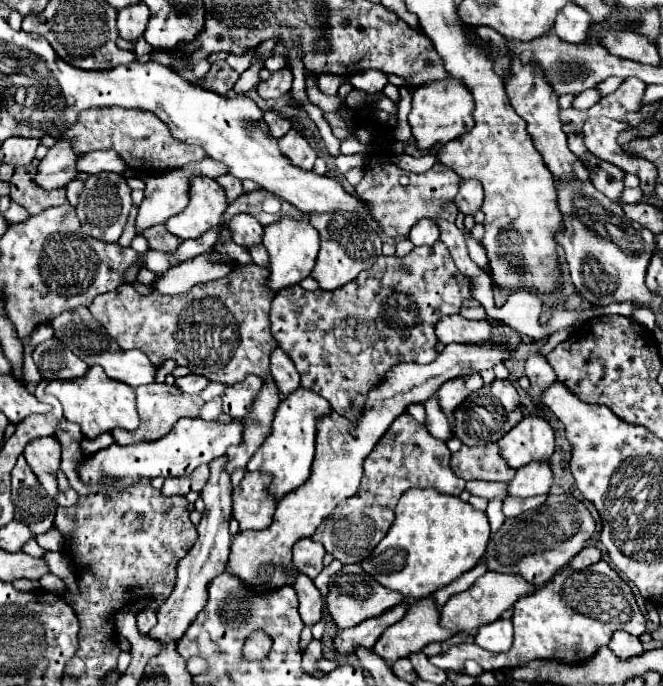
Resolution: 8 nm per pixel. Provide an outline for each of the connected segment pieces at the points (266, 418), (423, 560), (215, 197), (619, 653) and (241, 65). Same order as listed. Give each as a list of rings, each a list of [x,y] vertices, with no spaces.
[[[270,373],[262,381],[264,385],[252,403],[252,411],[242,419],[244,423],[242,443],[228,449],[228,463],[226,463],[228,473],[232,473],[238,467],[244,467],[250,461],[250,457],[258,451],[258,447],[264,443],[264,439],[272,433],[272,421],[280,397]]]
[[[432,487],[426,489],[408,489],[396,507],[396,519],[388,531],[388,535],[376,545],[376,551],[368,559],[364,559],[362,567],[376,581],[384,583],[384,587],[400,591],[404,597],[422,599],[432,595],[434,591],[446,587],[466,571],[470,571],[484,555],[490,539],[490,525],[484,511],[474,509],[470,503],[464,503],[460,497],[438,493]]]
[[[194,175],[190,183],[190,201],[186,209],[166,221],[166,229],[178,239],[196,239],[204,231],[218,227],[226,211],[224,189],[210,177]]]
[[[616,631],[616,635],[612,637],[612,643],[608,647],[614,651],[614,655],[618,659],[630,659],[630,657],[638,657],[644,653],[640,639],[634,635],[628,635],[624,631]]]
[[[256,49],[244,51],[244,53],[240,53],[240,55],[230,54],[230,57],[228,57],[226,61],[228,61],[230,67],[241,74],[252,65],[252,57],[254,57],[254,55],[256,55]]]

